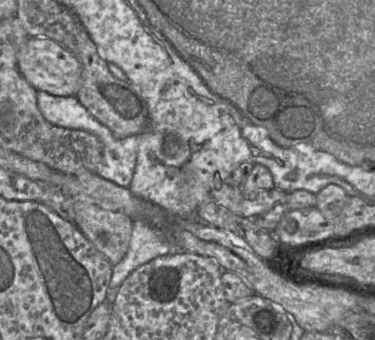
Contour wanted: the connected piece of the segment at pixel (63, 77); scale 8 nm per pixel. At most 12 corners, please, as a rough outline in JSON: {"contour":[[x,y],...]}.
{"contour":[[30,36],[18,69],[37,90],[76,96],[82,65],[58,42]]}

